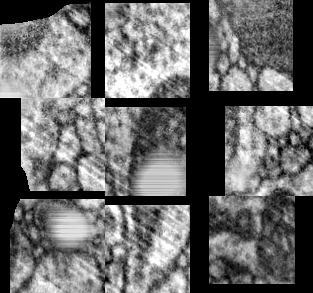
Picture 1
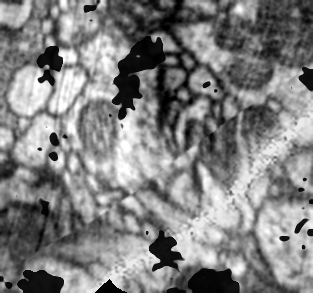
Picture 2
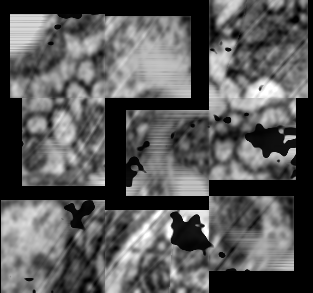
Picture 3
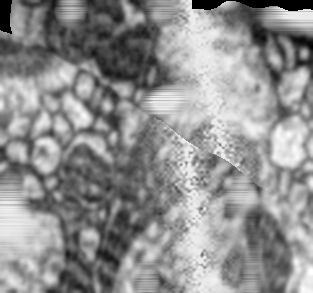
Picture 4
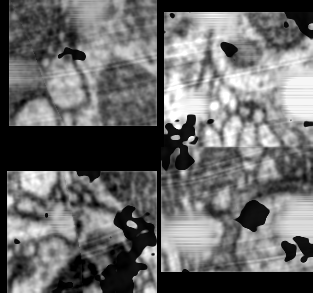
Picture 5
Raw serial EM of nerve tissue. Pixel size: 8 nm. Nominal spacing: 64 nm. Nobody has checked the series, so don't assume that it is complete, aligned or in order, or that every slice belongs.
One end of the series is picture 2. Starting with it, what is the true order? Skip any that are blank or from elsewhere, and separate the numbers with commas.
2, 3, 4, 5, 1

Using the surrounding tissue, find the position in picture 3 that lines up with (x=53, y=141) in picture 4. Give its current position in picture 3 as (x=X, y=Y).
(x=71, y=111)

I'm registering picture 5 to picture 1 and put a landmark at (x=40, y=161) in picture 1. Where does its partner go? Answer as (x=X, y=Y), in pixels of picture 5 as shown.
(x=299, y=145)

